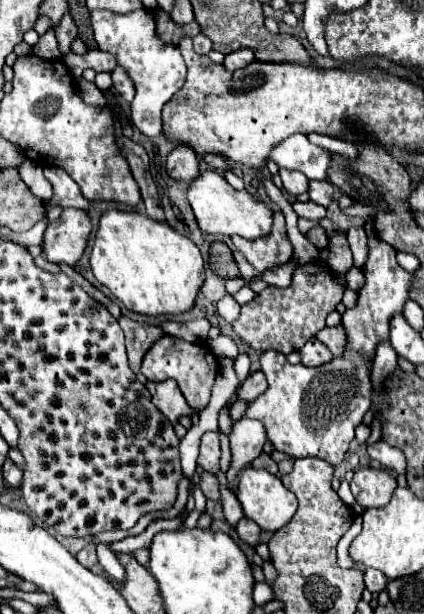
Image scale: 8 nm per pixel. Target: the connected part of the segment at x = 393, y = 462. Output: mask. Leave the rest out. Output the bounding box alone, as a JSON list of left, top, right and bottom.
[368,442,406,472]

